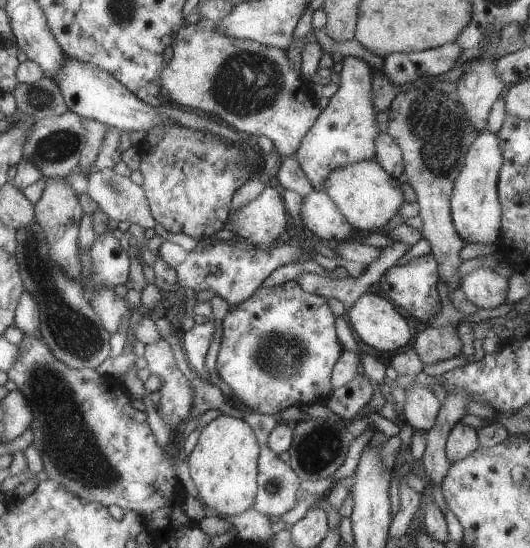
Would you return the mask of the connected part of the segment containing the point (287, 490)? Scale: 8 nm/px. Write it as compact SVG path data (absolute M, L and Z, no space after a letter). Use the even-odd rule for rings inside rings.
M269 447L260 448L258 491L253 508L261 514L283 515L297 506L300 476Z

